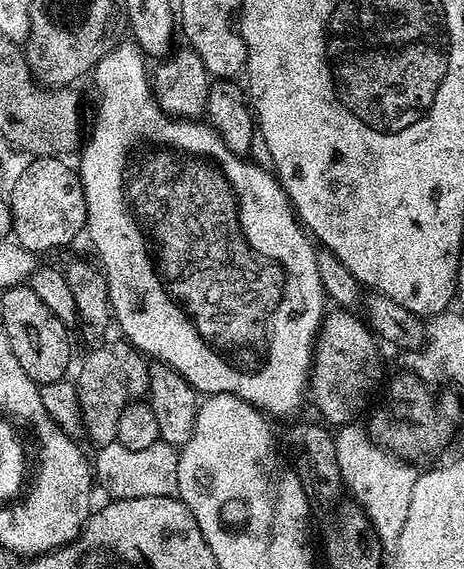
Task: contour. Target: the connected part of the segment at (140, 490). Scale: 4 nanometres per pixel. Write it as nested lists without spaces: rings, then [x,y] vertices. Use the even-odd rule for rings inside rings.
[[[161,439],[148,448],[131,452],[114,440],[109,445],[100,447],[94,459],[93,471],[98,484],[112,499],[135,499],[143,496],[167,496],[174,498],[178,492],[178,449]]]

